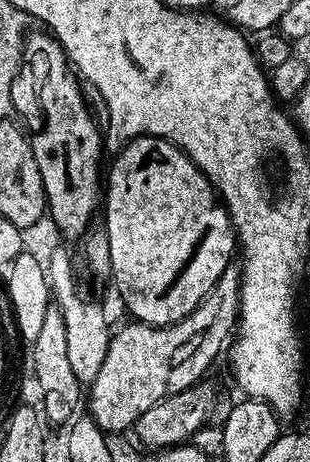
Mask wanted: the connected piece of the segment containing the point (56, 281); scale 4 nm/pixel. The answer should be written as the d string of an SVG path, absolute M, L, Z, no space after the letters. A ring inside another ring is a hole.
M58 245L54 249L51 261L46 266L46 274L49 276L52 298L60 305L66 322L67 357L70 358L71 371L83 385L91 385L98 377L109 348L111 326L101 306L85 301L78 295L73 281L73 263L64 246Z

